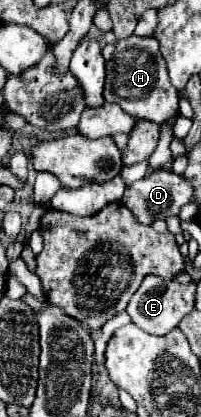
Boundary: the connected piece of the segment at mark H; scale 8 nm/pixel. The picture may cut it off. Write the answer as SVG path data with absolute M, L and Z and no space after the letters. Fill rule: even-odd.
M131 35L123 41L117 41L113 57L107 63L103 97L107 103L117 103L125 113L135 119L163 123L165 119L175 115L175 111L179 109L177 89L169 81L159 43L153 37Z

